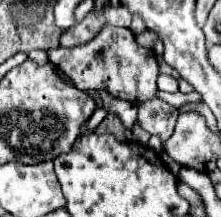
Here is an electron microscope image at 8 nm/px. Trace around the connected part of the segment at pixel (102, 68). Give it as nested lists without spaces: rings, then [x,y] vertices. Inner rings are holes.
[[[104,26],[102,32],[90,42],[74,48],[54,48],[48,52],[48,56],[52,64],[56,64],[62,72],[66,72],[68,78],[72,78],[79,90],[102,88],[108,90],[112,96],[134,104],[142,104],[158,96],[156,80],[160,70],[156,64],[156,54],[138,46],[130,28]]]

